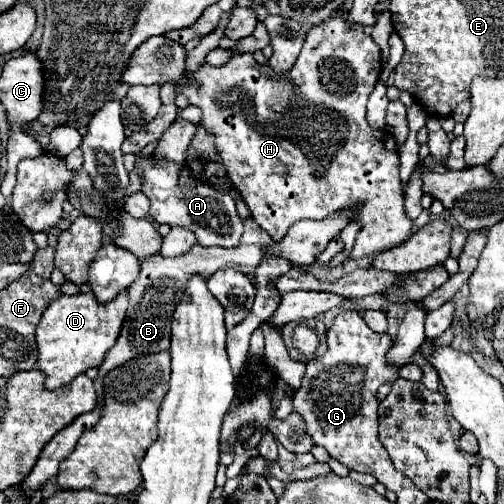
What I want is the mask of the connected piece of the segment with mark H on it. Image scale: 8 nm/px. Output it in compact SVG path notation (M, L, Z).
M337 10L329 20L321 22L319 26L313 26L311 32L307 34L307 40L303 44L303 50L293 66L293 74L289 76L277 76L269 66L259 66L253 58L253 54L243 52L243 54L235 54L233 60L221 68L213 68L209 64L203 64L197 70L197 76L193 76L193 80L187 80L185 84L181 84L181 94L185 94L189 98L189 102L193 106L199 106L203 110L203 126L209 128L209 132L213 132L215 136L215 144L219 148L219 154L223 158L223 166L227 168L227 174L233 182L233 186L241 192L241 198L245 200L245 204L249 206L251 218L275 240L283 240L283 236L287 234L287 230L291 228L291 224L295 224L297 220L309 218L309 220L323 220L325 216L337 212L337 210L345 210L351 206L359 206L355 220L359 220L363 224L361 232L357 234L351 258L365 258L369 254L375 252L383 252L383 250L391 250L395 246L399 246L405 238L411 236L411 220L405 216L403 210L403 194L401 194L401 180L399 180L399 154L395 148L395 140L391 134L387 134L385 130L373 130L366 120L366 105L369 94L375 88L375 82L379 80L381 74L381 50L379 46L373 42L371 36L367 36L363 32L361 26L349 26L347 22L347 12L345 10Z

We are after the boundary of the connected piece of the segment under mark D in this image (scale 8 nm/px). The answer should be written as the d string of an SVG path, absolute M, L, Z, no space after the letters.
M127 290L107 304L97 302L93 292L61 296L59 300L55 300L55 304L49 304L37 326L37 346L39 346L37 368L45 372L47 376L45 386L49 390L61 388L79 374L85 374L89 368L101 366L105 354L115 344L121 332L127 304L129 304Z

